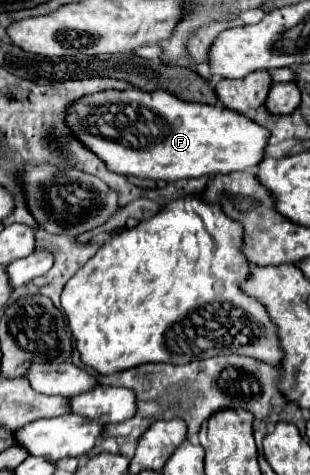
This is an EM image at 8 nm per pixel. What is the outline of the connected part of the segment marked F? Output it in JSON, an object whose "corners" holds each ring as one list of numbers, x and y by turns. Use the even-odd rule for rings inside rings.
{"corners":[[107,90,97,92,93,96,85,96,71,106,67,124,89,150,103,158,111,172,151,180,181,180,199,178,205,174,229,174,247,168,253,170,255,166,259,166,259,160,263,160,265,146,271,136,265,126,235,110,217,110,217,106,209,104,181,102,167,92,143,90]]}

